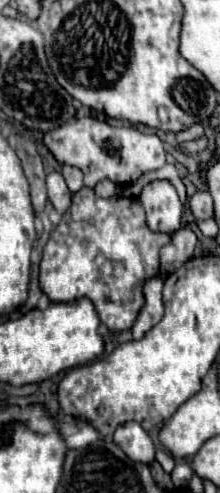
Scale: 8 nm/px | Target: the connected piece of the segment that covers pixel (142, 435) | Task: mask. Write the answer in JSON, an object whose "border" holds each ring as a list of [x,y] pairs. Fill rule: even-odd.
{"border":[[[137,422],[121,424],[115,430],[113,440],[131,460],[137,460],[143,464],[149,464],[155,460],[155,444],[151,436]]]}

